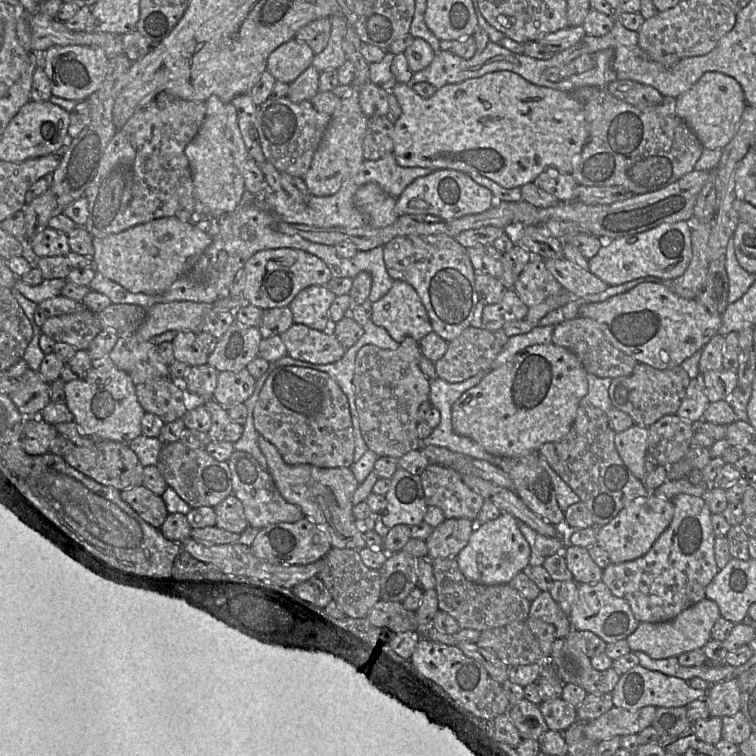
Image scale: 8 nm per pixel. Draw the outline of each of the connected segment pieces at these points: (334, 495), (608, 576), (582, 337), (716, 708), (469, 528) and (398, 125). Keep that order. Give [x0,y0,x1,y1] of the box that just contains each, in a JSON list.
[[258,436,366,551],[602,494,719,623],[552,317,638,378],[705,679,741,717],[427,518,475,558],[392,71,588,188]]

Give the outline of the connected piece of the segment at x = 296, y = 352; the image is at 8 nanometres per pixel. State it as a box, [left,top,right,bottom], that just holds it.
[280,323,346,364]

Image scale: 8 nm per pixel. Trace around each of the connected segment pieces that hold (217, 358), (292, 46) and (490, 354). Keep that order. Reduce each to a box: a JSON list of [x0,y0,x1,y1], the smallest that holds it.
[[208,322,263,373],[267,38,314,84],[435,326,502,383]]

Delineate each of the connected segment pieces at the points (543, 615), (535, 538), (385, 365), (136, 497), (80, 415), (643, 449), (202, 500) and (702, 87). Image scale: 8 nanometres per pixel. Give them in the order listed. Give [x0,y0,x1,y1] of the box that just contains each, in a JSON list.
[[529,591,572,638],[518,521,568,566],[353,337,431,459],[120,485,169,529],[65,356,145,444],[616,424,648,480],[156,441,232,508],[676,72,747,150]]

